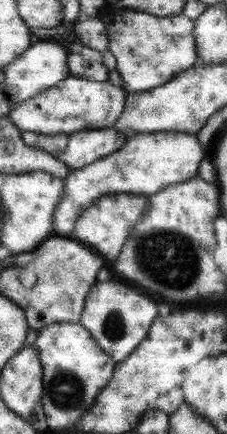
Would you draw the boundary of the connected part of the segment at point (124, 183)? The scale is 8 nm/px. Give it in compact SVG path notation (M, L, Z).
M158 131L134 134L126 138L123 147L108 156L99 158L79 169L72 169L64 179L62 197L54 209L54 232L56 236L69 238L74 224L95 200L113 193L151 195L170 184L184 182L198 174L198 168L207 149L195 135L184 131Z

